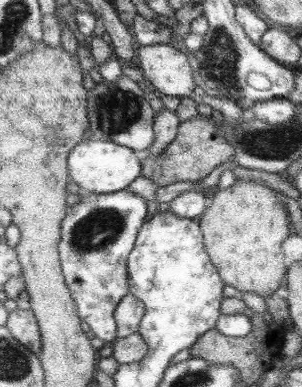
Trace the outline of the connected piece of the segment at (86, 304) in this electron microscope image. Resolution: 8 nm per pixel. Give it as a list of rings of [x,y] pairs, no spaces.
[[[123,189],[107,194],[87,194],[87,196],[82,194],[77,202],[65,209],[60,222],[57,252],[64,283],[73,299],[80,320],[88,324],[93,336],[105,344],[111,344],[116,338],[113,311],[119,300],[129,294],[126,260],[133,248],[137,231],[145,222],[145,212],[145,199]]]

